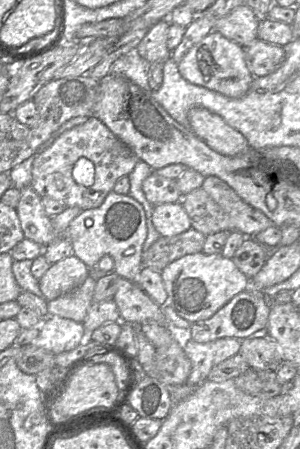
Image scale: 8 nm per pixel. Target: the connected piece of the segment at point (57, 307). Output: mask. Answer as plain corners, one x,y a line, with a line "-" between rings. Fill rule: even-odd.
90,274
76,289
47,302
49,316
59,316
82,323
93,303
96,275

